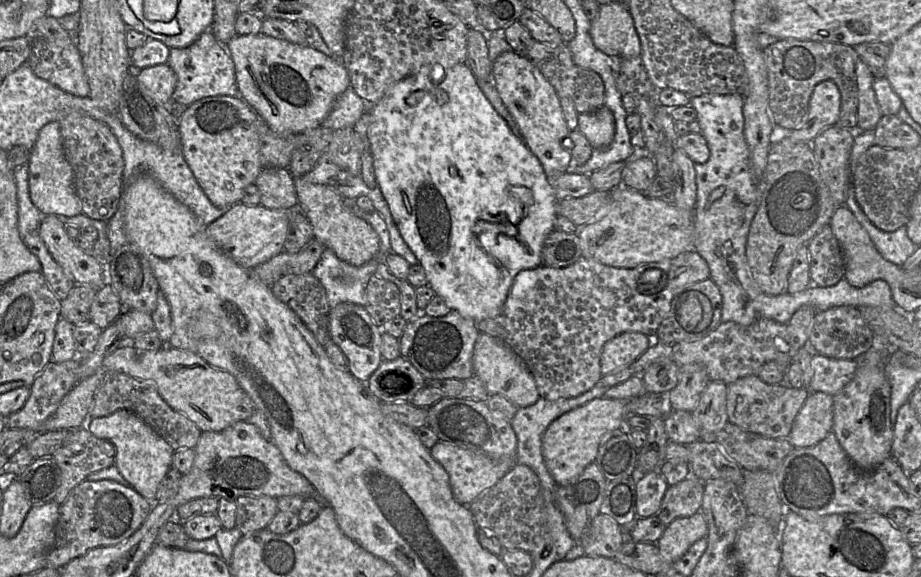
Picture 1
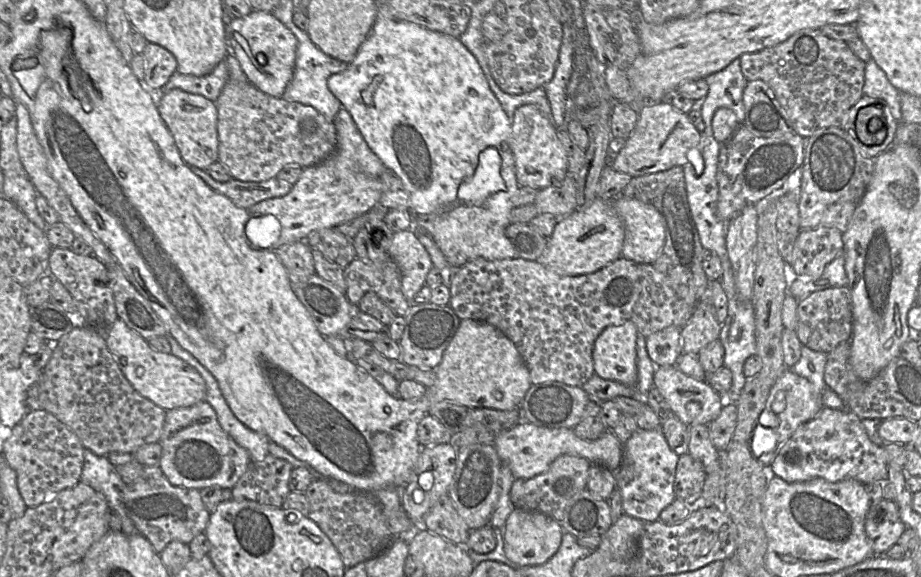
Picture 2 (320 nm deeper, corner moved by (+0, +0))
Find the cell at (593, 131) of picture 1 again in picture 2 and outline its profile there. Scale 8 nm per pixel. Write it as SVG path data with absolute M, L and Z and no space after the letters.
M597 197L588 206L556 216L557 223L549 237L548 247L537 262L560 275L579 276L594 273L619 259L622 255L625 230L612 200Z

